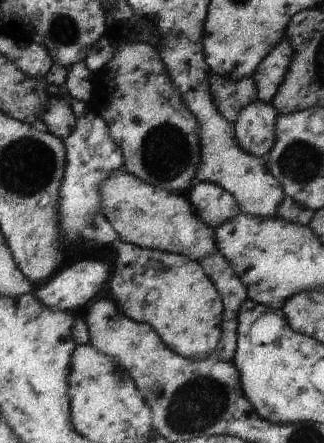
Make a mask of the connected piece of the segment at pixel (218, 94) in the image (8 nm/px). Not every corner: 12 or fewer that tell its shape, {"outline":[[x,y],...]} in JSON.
{"outline":[[252,77],[207,79],[218,112],[236,123],[258,100]]}

